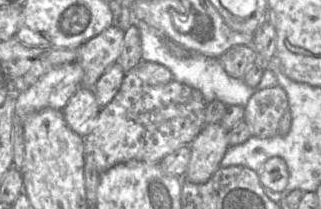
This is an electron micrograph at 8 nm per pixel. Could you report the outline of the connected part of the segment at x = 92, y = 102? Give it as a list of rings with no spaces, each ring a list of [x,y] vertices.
[[[79,88],[62,109],[67,125],[75,133],[86,137],[96,126],[101,107],[98,105],[93,89]]]

